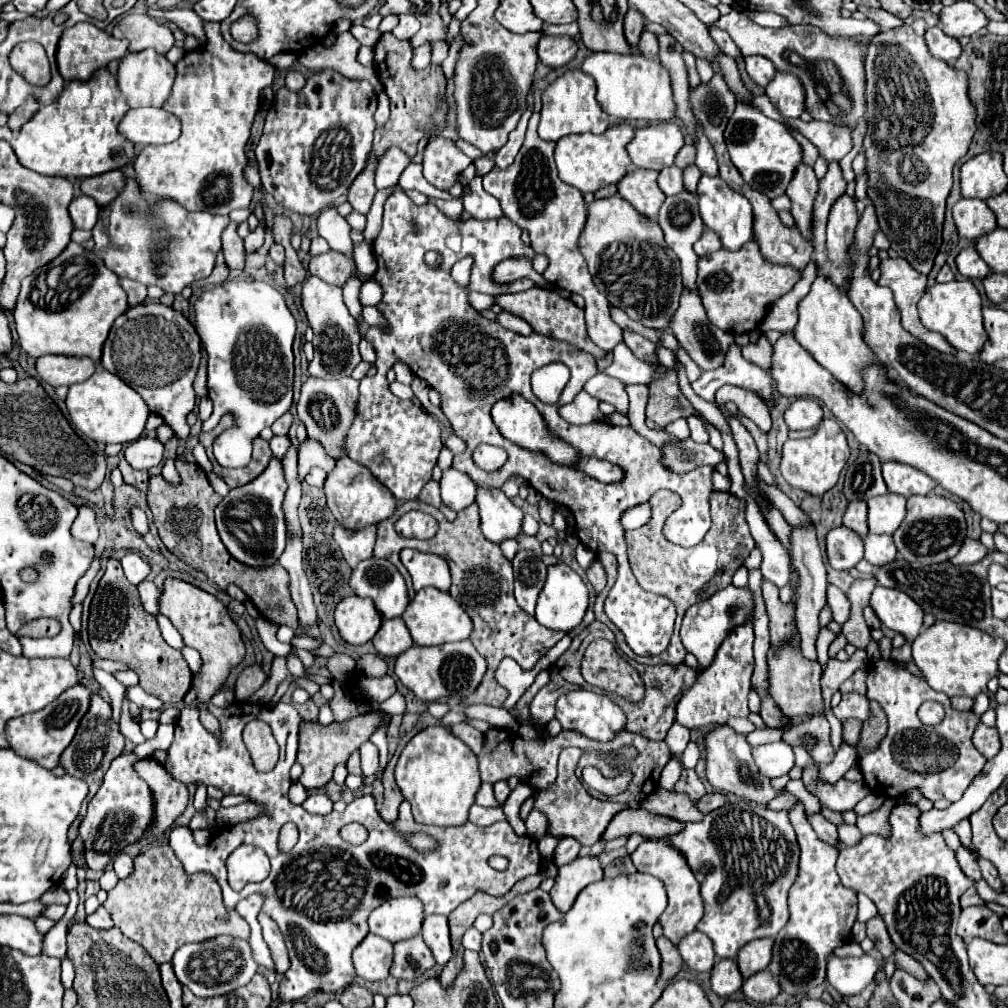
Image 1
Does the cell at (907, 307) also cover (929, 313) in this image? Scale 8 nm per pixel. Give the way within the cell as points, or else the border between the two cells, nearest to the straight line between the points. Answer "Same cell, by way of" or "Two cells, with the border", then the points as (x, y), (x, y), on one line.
Two cells, with the border (927, 288), (926, 294), (920, 299), (917, 306), (920, 321), (926, 329), (940, 333), (957, 352)

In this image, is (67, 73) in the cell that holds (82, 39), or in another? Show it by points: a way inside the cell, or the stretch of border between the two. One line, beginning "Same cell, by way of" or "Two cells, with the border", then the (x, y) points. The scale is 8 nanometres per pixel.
Same cell, by way of (67, 53)

